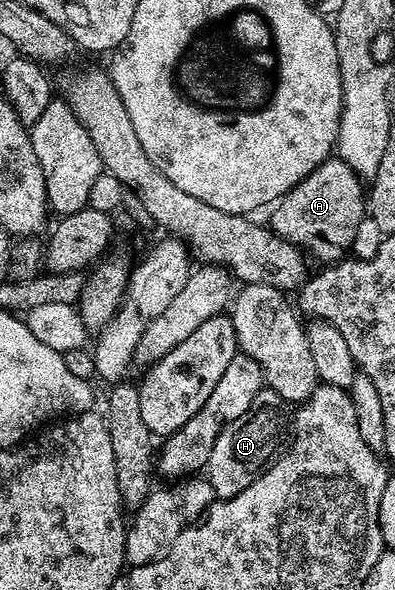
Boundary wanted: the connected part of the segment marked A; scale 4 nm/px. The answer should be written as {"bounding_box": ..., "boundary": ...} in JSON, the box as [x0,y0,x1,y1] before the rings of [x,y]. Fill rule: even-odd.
{"bounding_box":[268,158,368,266],"boundary":[[[331,158],[287,192],[272,211],[268,221],[271,232],[297,244],[303,253],[323,260],[323,265],[333,266],[351,251],[356,226],[368,216],[368,192],[362,177],[354,173],[348,162]]]}

